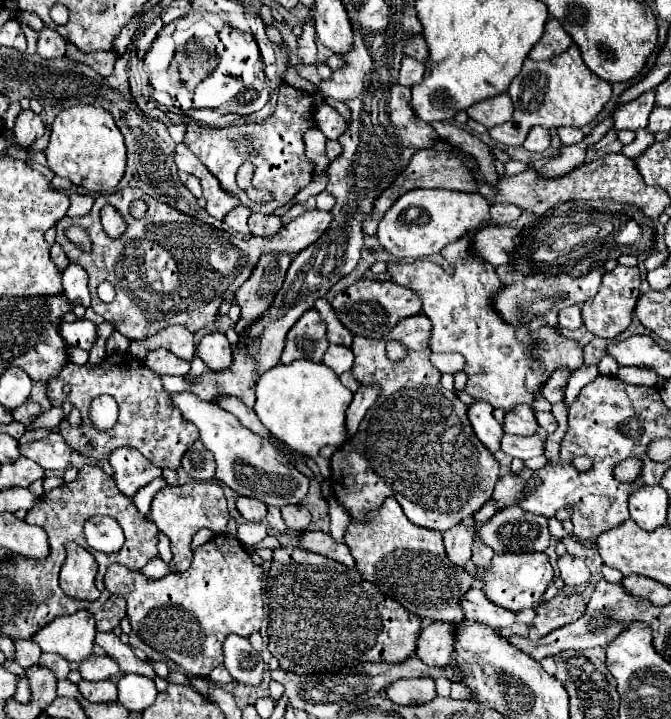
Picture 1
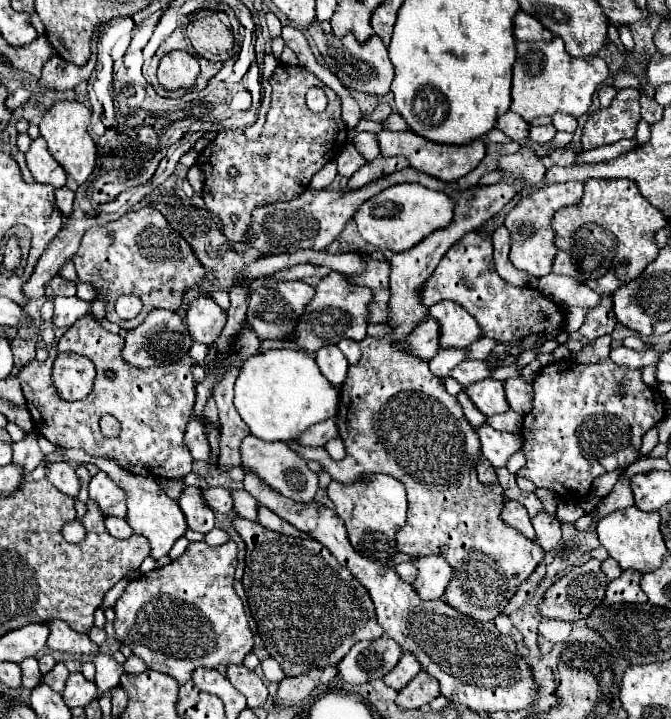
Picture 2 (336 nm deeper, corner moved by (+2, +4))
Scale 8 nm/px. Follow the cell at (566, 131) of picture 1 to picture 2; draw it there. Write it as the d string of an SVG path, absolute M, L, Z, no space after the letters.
M560 112L552 116L552 124L556 126L556 130L564 130L564 132L576 130L576 118L568 116L568 114L560 114Z

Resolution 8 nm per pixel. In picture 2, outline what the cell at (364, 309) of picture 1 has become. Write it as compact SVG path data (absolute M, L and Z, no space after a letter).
M330 272L316 284L314 290L316 290L314 298L306 304L302 316L298 318L292 342L296 342L308 354L318 352L322 346L338 344L344 338L360 342L366 336L366 326L368 326L366 314L368 314L368 304L372 300L372 290L348 284L346 278L338 272Z

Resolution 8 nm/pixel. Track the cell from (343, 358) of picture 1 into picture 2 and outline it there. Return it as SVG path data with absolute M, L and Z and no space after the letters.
M324 346L322 350L316 352L316 364L320 368L320 372L328 378L328 382L338 388L344 384L346 380L346 370L348 370L348 362L344 358L344 354L340 354L338 346Z

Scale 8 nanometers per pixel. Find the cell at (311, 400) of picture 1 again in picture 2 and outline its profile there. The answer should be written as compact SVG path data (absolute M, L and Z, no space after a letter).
M272 348L248 358L234 386L234 406L250 432L262 440L294 440L302 430L334 418L338 390L322 378L314 358L302 350Z

